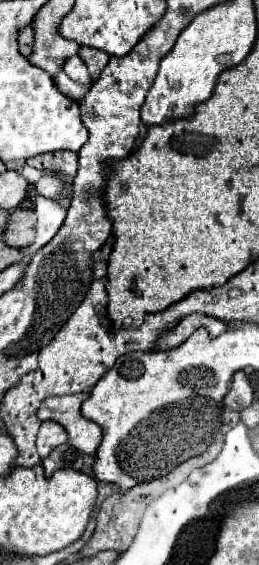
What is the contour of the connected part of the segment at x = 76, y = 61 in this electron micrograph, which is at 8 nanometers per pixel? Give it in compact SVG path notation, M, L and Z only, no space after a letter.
M73 55L65 61L63 65L63 71L77 83L83 83L83 85L91 85L91 77L87 73L87 65L81 61L79 55Z

